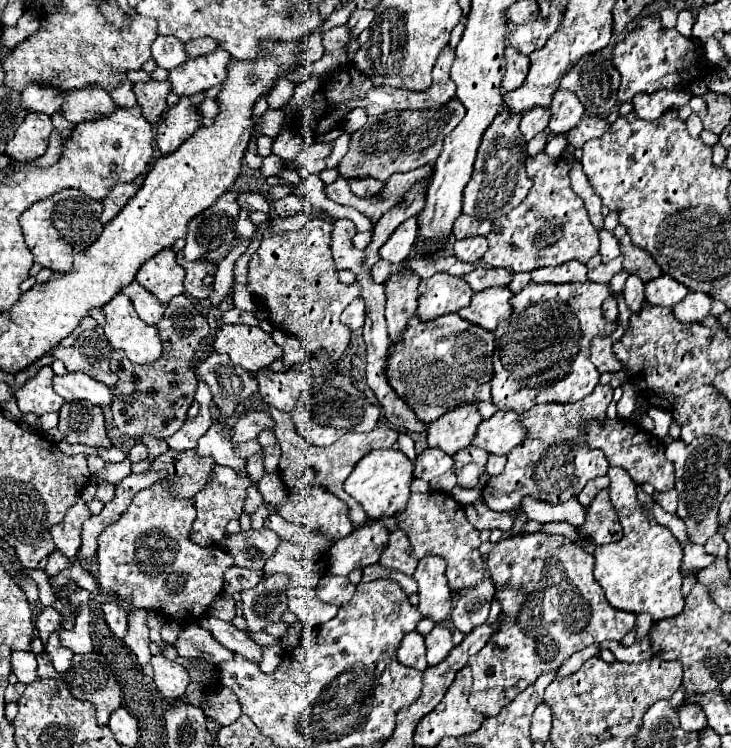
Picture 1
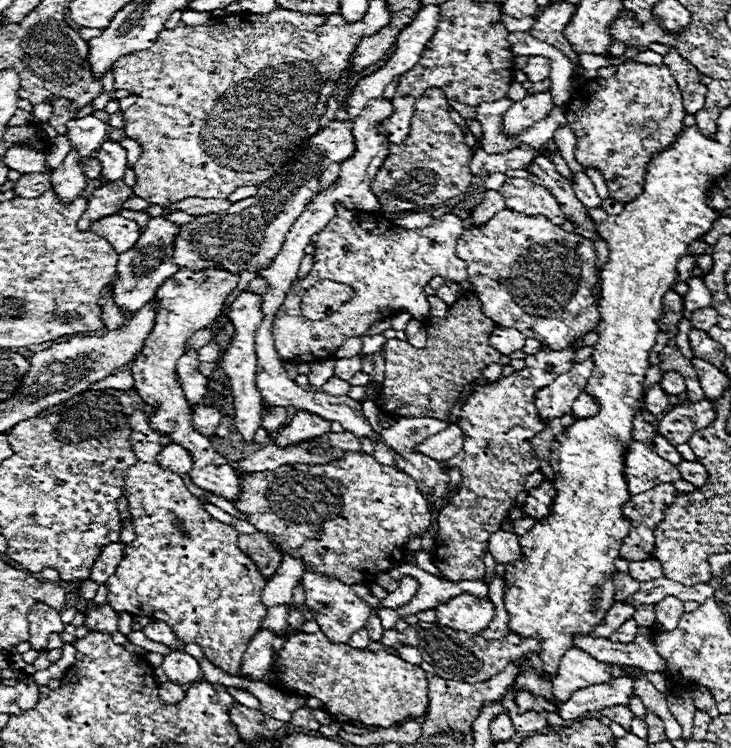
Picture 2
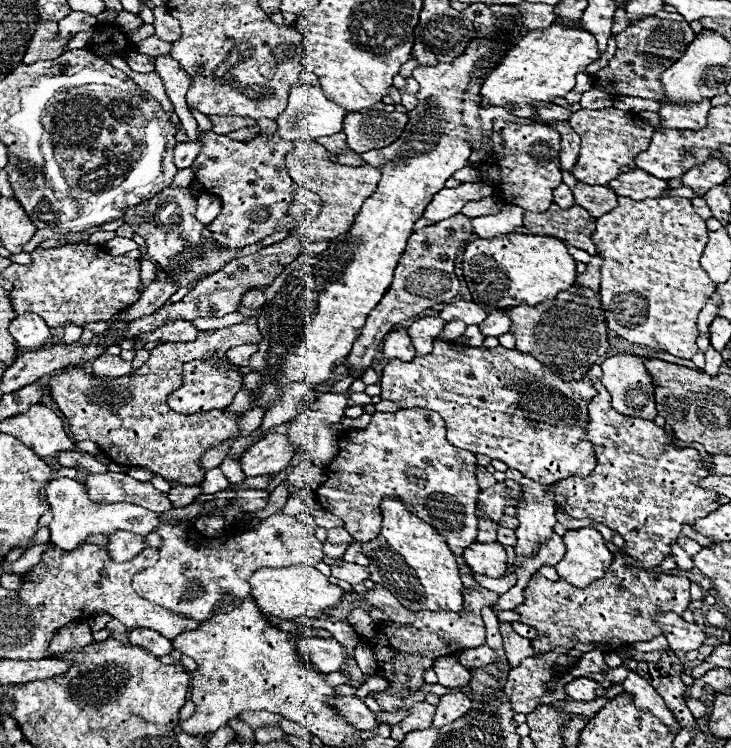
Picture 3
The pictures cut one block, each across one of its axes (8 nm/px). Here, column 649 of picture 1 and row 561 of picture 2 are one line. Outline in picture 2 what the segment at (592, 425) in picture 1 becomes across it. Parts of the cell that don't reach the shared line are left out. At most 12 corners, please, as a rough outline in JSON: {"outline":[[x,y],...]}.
{"outline":[[576,348],[526,368],[460,408],[460,488],[440,510],[432,562],[482,580],[488,538],[540,468],[534,392]]}

